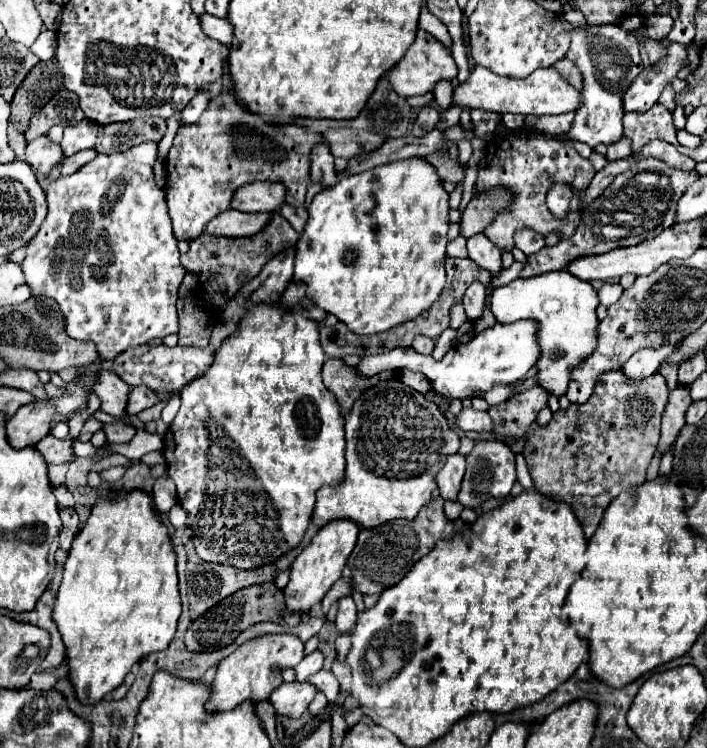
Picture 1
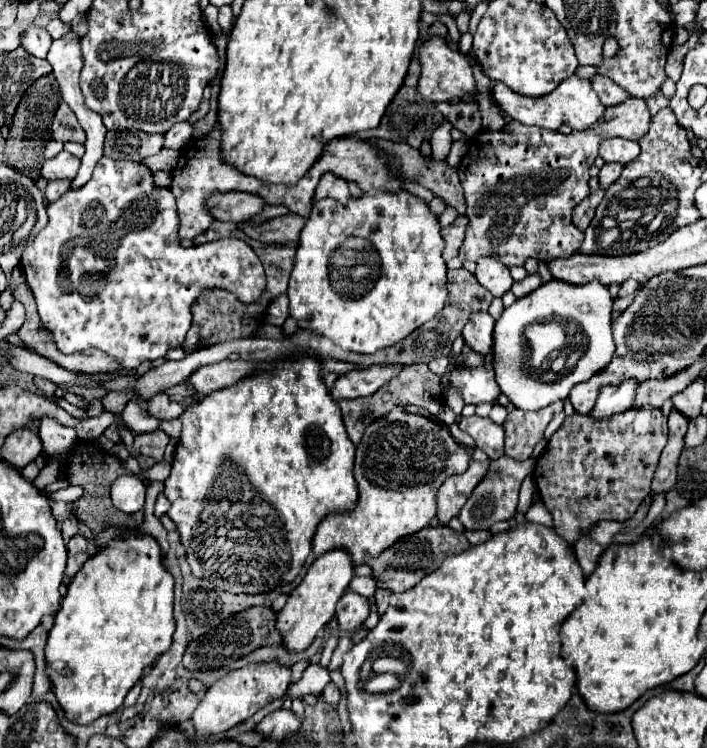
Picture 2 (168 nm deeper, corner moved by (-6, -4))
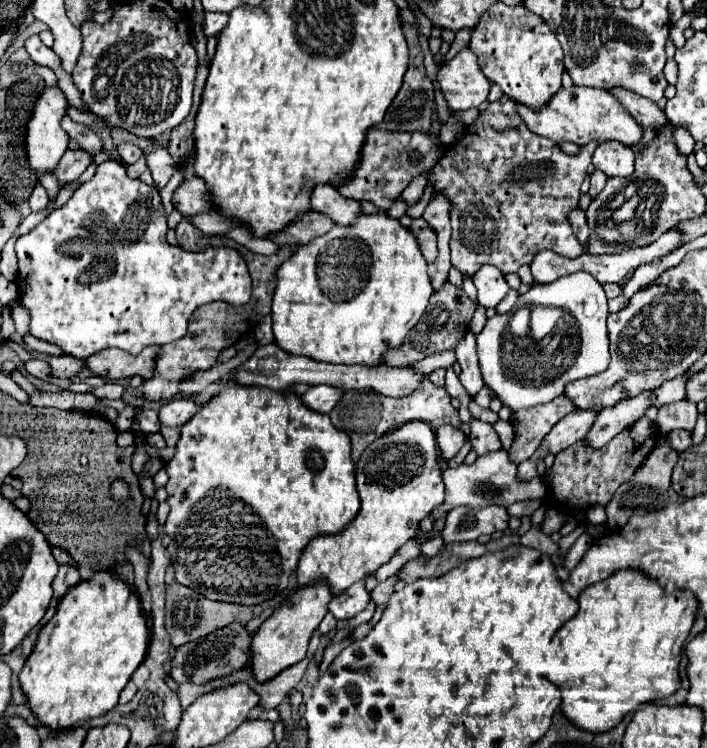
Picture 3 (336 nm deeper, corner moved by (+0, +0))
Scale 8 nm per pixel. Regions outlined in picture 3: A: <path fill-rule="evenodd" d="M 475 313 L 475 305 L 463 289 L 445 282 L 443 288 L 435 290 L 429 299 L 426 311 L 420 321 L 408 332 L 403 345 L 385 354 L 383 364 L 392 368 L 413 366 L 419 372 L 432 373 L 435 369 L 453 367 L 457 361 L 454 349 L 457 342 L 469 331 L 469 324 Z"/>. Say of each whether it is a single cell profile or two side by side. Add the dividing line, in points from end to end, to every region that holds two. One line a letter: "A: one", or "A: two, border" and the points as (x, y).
A: two, border (452, 350), (434, 352), (418, 360), (413, 365)

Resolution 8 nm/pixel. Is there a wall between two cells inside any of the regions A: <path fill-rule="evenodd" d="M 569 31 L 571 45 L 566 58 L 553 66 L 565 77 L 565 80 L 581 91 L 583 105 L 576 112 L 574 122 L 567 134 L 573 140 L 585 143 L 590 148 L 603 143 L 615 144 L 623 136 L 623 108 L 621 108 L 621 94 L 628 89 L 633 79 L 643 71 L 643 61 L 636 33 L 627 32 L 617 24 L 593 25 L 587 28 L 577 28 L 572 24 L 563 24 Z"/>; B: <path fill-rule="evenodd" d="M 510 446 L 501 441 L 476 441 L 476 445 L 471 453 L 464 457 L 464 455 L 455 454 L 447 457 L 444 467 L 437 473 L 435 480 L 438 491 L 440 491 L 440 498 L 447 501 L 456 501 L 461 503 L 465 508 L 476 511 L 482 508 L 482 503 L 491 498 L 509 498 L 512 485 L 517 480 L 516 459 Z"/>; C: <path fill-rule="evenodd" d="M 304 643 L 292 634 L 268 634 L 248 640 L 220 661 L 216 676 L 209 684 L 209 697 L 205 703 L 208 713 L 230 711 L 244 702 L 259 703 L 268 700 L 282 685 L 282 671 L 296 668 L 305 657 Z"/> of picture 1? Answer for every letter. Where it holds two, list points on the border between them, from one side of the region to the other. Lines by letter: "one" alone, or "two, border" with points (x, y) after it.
A: two, border (566, 58), (577, 67), (583, 76), (581, 90)
B: two, border (465, 457), (466, 466), (456, 495), (457, 499)
C: one

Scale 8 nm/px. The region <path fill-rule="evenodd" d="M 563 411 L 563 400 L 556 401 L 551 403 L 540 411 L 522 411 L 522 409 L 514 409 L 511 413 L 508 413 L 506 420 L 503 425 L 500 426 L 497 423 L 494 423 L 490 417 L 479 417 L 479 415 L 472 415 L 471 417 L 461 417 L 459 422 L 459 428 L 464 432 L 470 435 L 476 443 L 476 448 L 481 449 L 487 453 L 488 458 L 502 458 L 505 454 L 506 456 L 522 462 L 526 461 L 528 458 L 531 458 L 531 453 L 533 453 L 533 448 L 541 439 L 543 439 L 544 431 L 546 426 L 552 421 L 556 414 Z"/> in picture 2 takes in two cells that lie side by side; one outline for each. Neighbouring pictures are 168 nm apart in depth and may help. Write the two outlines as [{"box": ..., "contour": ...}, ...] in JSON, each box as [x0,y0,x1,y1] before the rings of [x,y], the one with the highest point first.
[{"box":[504,400,563,462],"contour":[[[563,400],[551,403],[540,411],[514,409],[508,413],[504,428],[505,455],[519,462],[531,458],[533,448],[543,439],[546,426],[556,414],[563,411]]]},{"box":[459,417,505,458],"contour":[[[461,417],[459,424],[459,428],[474,439],[476,448],[487,453],[488,458],[502,458],[505,454],[504,428],[494,423],[490,417]]]}]

